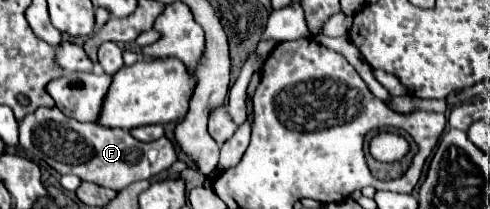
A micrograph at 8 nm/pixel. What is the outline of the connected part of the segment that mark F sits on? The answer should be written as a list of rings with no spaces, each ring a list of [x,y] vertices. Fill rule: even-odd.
[[[56,107],[36,109],[36,113],[30,113],[28,117],[24,117],[24,121],[20,121],[20,147],[28,151],[32,157],[46,161],[52,169],[60,173],[72,173],[82,181],[90,181],[114,191],[122,191],[134,181],[150,179],[160,171],[168,169],[176,161],[176,149],[166,137],[144,145],[124,129],[104,129],[102,125],[96,123],[72,121],[64,117],[64,113],[60,113]],[[150,147],[158,149],[156,163],[150,163],[148,157],[144,155],[144,151]],[[72,155],[80,159],[72,161],[70,159]]]

